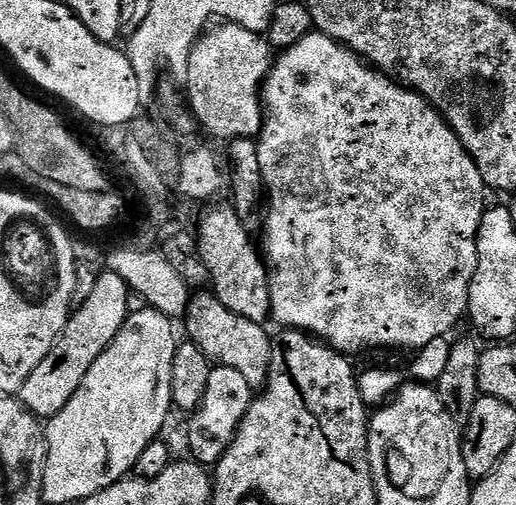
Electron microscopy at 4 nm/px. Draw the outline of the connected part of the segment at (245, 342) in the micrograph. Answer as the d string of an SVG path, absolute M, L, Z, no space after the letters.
M199 292L192 297L191 303L187 305L186 322L186 337L193 344L197 344L201 352L205 352L211 363L241 372L241 376L245 376L245 380L251 385L252 391L262 391L269 376L272 335L266 334L260 323L245 320L245 316L237 316L237 312L229 312L229 308L218 302L211 292Z

